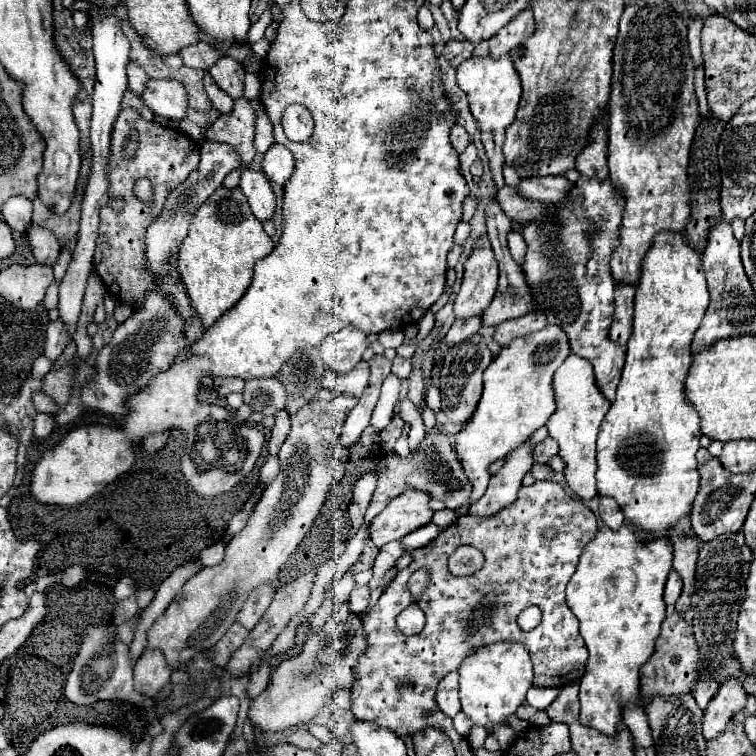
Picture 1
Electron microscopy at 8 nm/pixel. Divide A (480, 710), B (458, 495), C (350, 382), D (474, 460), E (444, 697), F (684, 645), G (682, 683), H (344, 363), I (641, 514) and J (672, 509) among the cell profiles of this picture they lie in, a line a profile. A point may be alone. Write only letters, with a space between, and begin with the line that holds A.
A
B
C
D
E
F G
H
I J

